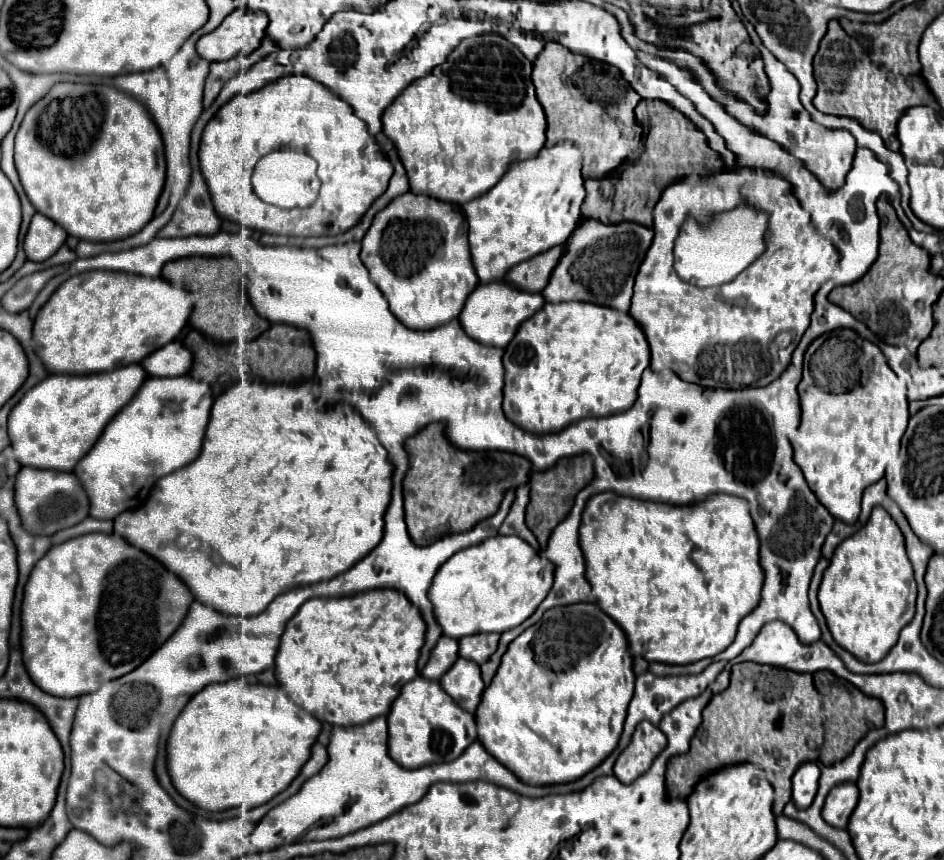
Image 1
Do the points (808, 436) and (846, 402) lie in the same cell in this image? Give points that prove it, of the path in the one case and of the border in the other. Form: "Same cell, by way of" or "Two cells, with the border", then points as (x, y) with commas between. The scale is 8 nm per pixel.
Same cell, by way of (821, 412)

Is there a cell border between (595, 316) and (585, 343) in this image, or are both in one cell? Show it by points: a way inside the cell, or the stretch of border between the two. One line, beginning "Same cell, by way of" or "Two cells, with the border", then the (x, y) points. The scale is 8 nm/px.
Same cell, by way of (589, 330)

